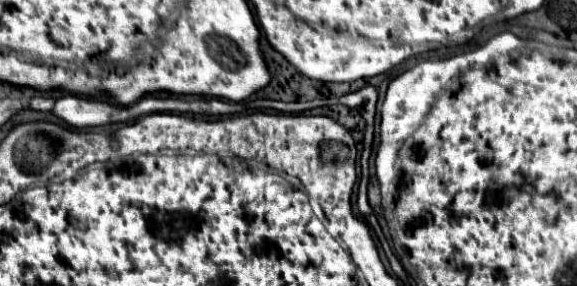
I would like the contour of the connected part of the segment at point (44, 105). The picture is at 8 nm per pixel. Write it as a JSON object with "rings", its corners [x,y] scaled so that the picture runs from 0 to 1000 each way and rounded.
{"rings":[[[66,332],[59,346],[52,346],[52,381],[59,388],[87,388],[94,374],[94,346],[83,332]]]}

